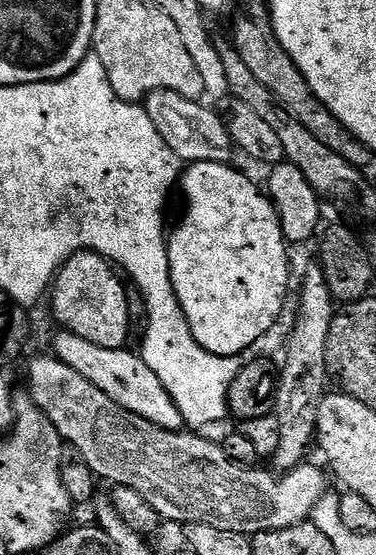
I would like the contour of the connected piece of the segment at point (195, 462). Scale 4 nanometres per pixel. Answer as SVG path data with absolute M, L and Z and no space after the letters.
M50 354L43 355L28 365L27 383L31 386L29 398L43 410L64 444L71 446L72 443L79 450L78 458L82 464L100 480L108 479L111 485L135 489L156 510L160 520L167 522L168 519L169 522L181 523L180 525L200 523L212 526L213 529L252 536L308 522L311 511L325 494L328 476L323 476L317 468L300 465L292 467L290 471L276 473L274 470L259 471L258 466L242 467L225 457L218 442L210 443L199 436L202 434L192 433L187 429L170 431L159 428L137 413L123 409L81 373L75 372Z

